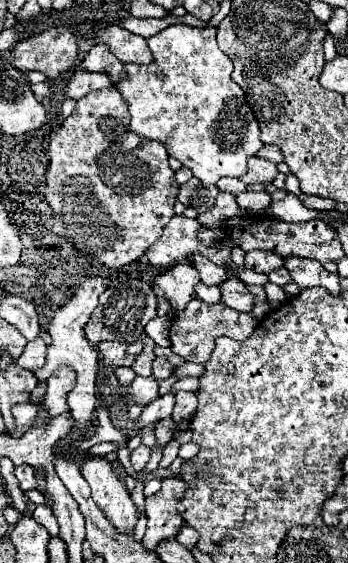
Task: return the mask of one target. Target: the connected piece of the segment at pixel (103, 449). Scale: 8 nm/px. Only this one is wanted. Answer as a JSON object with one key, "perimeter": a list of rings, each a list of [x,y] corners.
{"perimeter":[[[100,443],[100,445],[94,445],[90,451],[86,451],[86,453],[82,453],[82,455],[76,455],[76,457],[82,459],[82,457],[86,457],[86,455],[90,455],[90,457],[94,457],[94,455],[108,455],[108,453],[116,451],[116,449],[118,449],[118,443]]]}

